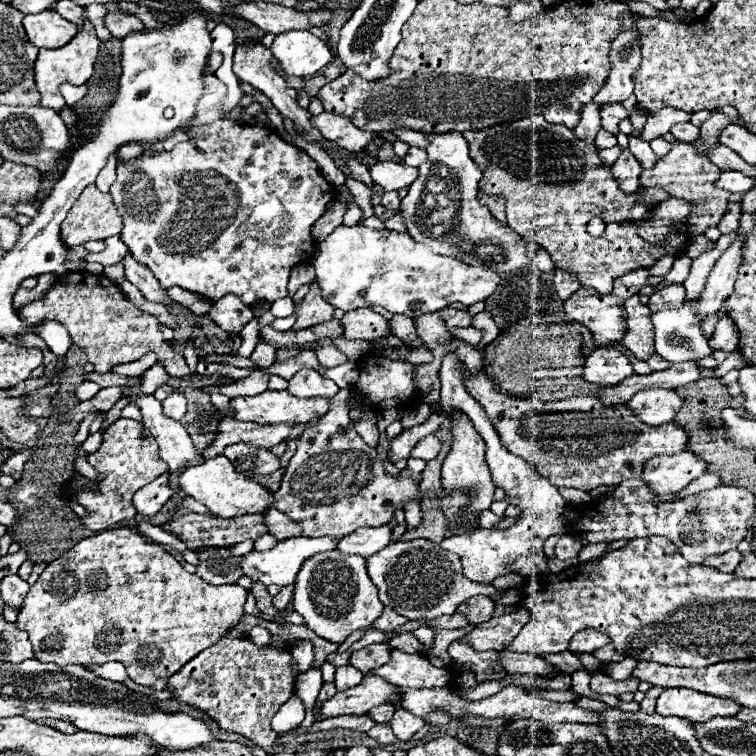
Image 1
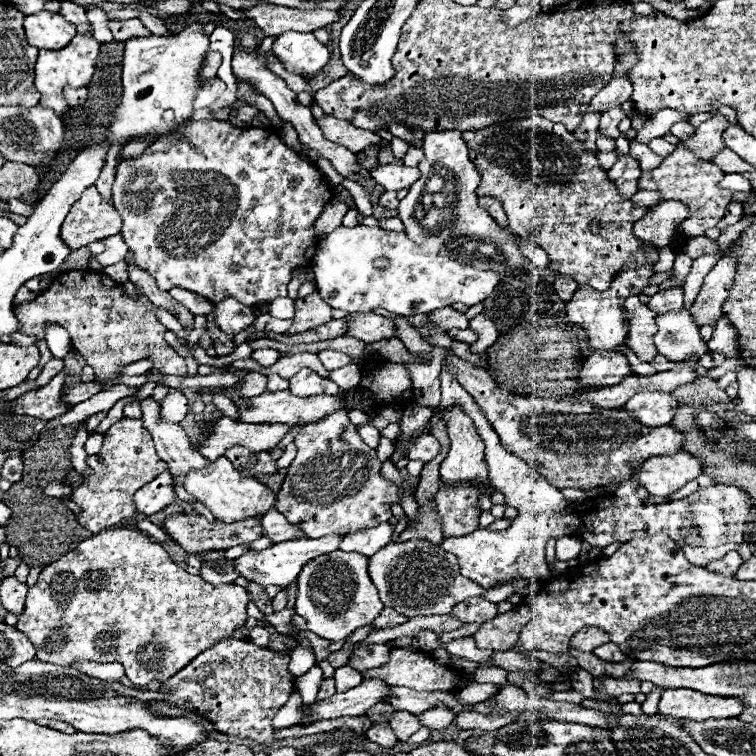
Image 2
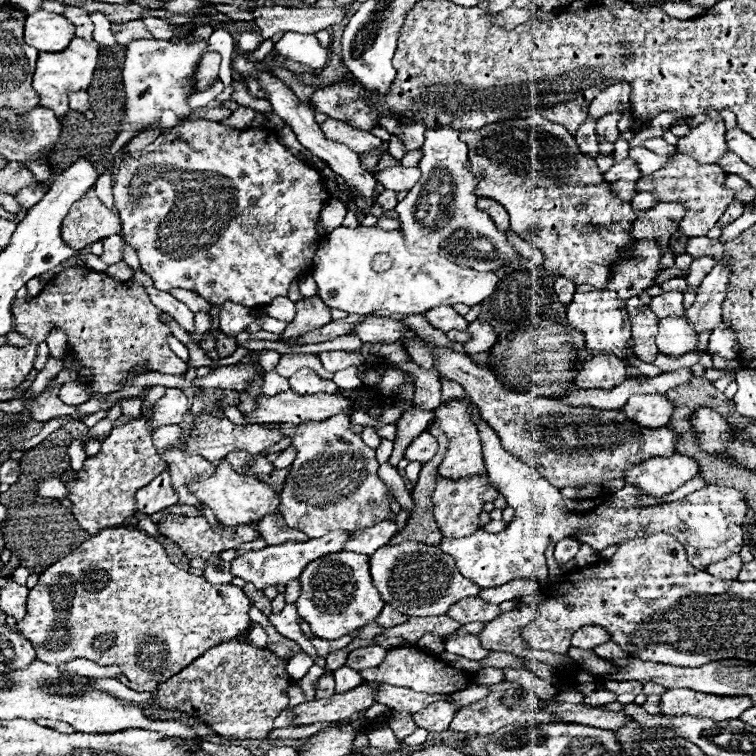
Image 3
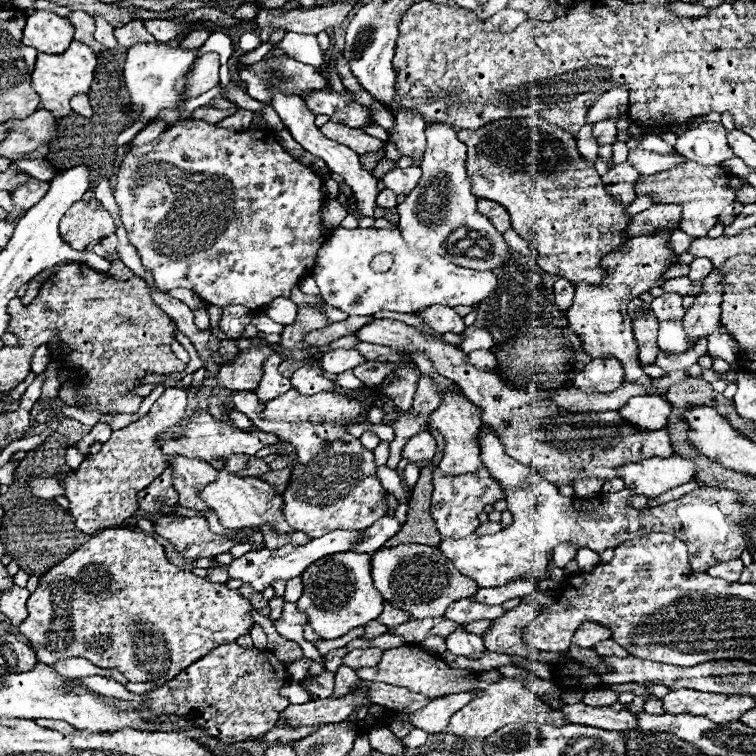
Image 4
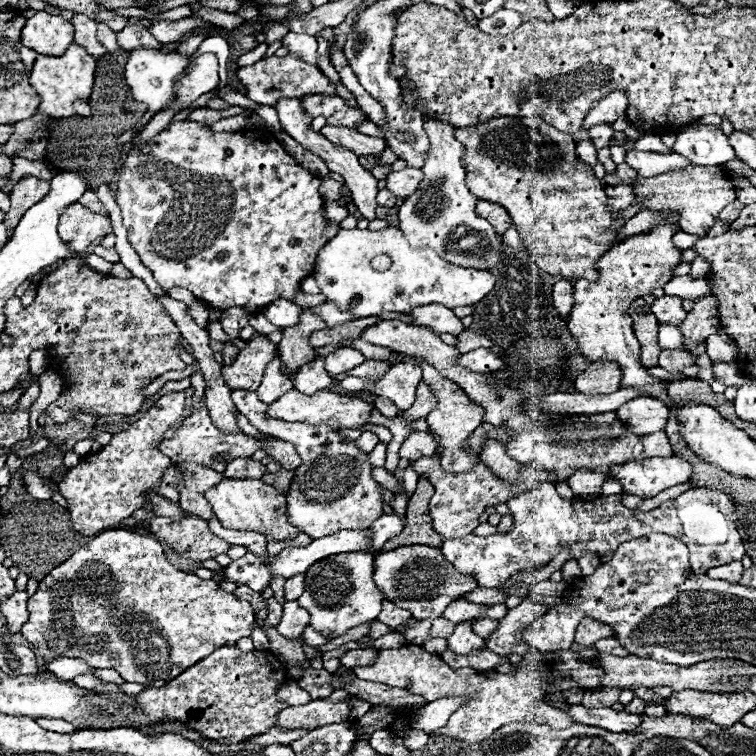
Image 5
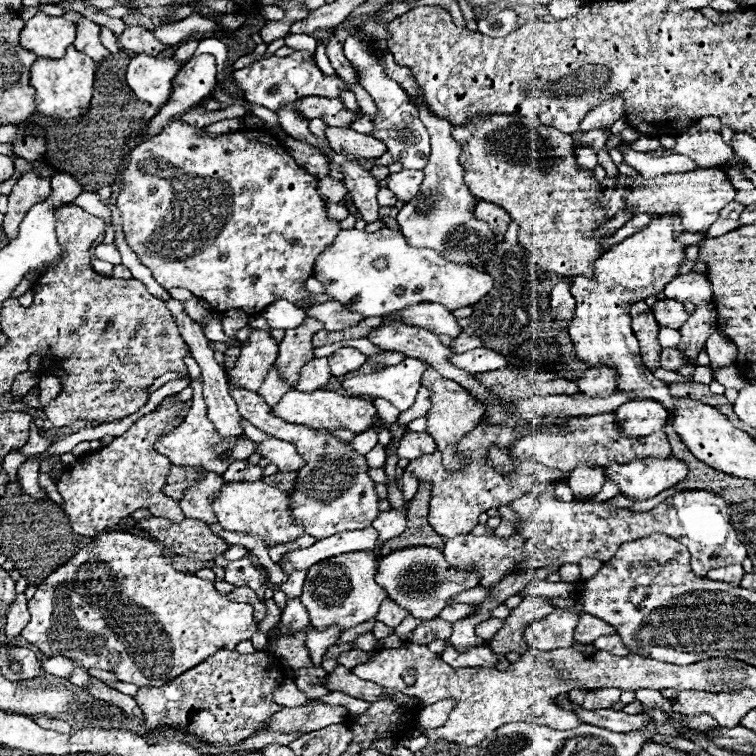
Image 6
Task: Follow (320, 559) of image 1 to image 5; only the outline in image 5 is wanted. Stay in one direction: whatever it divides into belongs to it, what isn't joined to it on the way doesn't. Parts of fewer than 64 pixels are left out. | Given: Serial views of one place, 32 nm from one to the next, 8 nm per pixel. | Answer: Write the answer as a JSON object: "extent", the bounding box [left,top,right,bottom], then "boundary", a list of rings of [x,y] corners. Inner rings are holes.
{"extent":[298,552,386,636],"boundary":[[[346,552],[312,564],[306,572],[304,594],[298,598],[300,606],[306,608],[310,614],[310,626],[318,632],[334,632],[334,636],[342,636],[358,624],[376,620],[386,596],[374,584],[372,572],[372,552]]]}

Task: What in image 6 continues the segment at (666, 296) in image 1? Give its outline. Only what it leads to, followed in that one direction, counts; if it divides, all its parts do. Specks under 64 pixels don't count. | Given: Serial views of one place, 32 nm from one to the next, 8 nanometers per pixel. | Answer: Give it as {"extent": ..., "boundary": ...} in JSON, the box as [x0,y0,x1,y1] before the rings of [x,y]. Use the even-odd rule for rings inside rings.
{"extent":[652,298,688,328],"boundary":[[[668,298],[658,300],[654,304],[652,312],[654,312],[654,318],[658,320],[658,324],[664,328],[680,328],[688,316],[688,312],[684,310],[684,306],[680,302],[668,300]]]}

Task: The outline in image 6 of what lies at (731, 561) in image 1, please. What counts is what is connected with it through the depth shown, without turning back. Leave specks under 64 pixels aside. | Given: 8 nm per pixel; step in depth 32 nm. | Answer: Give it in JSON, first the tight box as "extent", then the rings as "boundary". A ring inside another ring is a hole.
{"extent":[706,564,744,584],"boundary":[[[732,564],[732,566],[726,566],[726,568],[716,568],[716,570],[710,570],[706,574],[706,578],[710,578],[710,580],[724,580],[728,584],[740,584],[742,576],[744,576],[742,564]]]}

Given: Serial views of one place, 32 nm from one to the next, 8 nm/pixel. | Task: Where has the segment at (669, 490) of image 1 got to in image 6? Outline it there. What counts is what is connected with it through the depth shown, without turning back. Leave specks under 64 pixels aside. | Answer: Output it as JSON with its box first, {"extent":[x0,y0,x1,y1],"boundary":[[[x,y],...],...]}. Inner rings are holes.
{"extent":[604,458,686,500],"boundary":[[[646,458],[630,464],[610,464],[604,468],[604,476],[620,486],[620,496],[632,500],[654,498],[672,488],[678,480],[684,480],[686,474],[686,464],[674,458]]]}

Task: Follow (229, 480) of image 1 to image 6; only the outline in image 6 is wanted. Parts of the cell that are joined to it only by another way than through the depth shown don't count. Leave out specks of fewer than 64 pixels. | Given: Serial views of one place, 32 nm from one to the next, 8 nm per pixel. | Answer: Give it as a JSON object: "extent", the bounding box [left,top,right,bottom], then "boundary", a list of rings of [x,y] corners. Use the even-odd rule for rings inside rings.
{"extent":[214,480,306,548],"boundary":[[[262,480],[224,484],[220,494],[214,500],[214,512],[224,530],[254,534],[254,536],[262,538],[268,548],[276,546],[276,544],[294,542],[306,534],[302,524],[294,522],[294,516],[290,512],[290,494],[286,494],[274,486],[268,486]]]}

